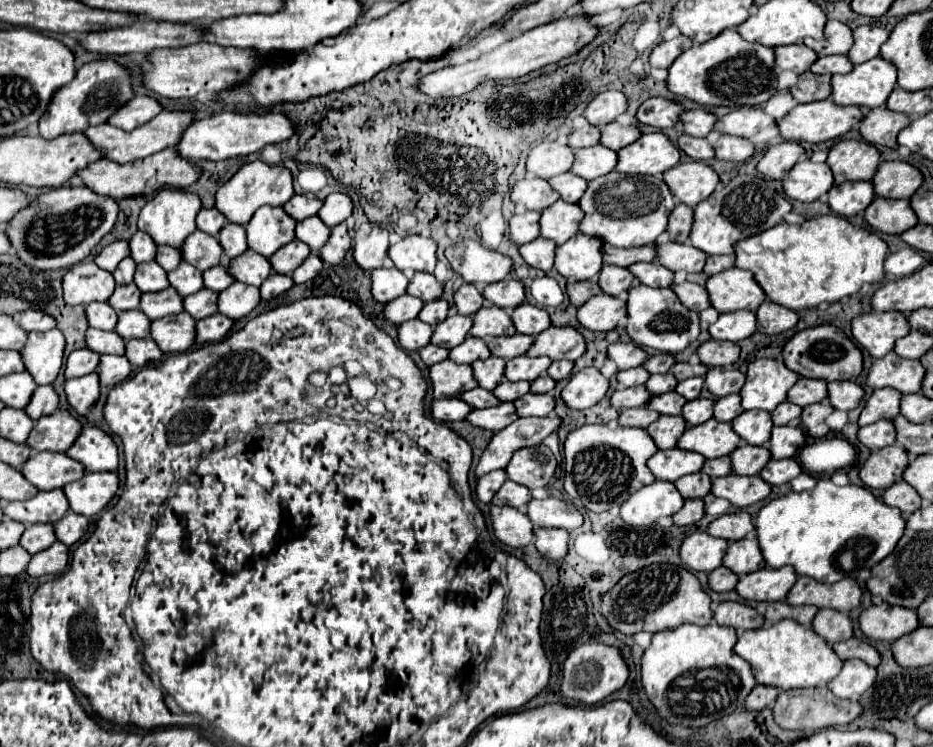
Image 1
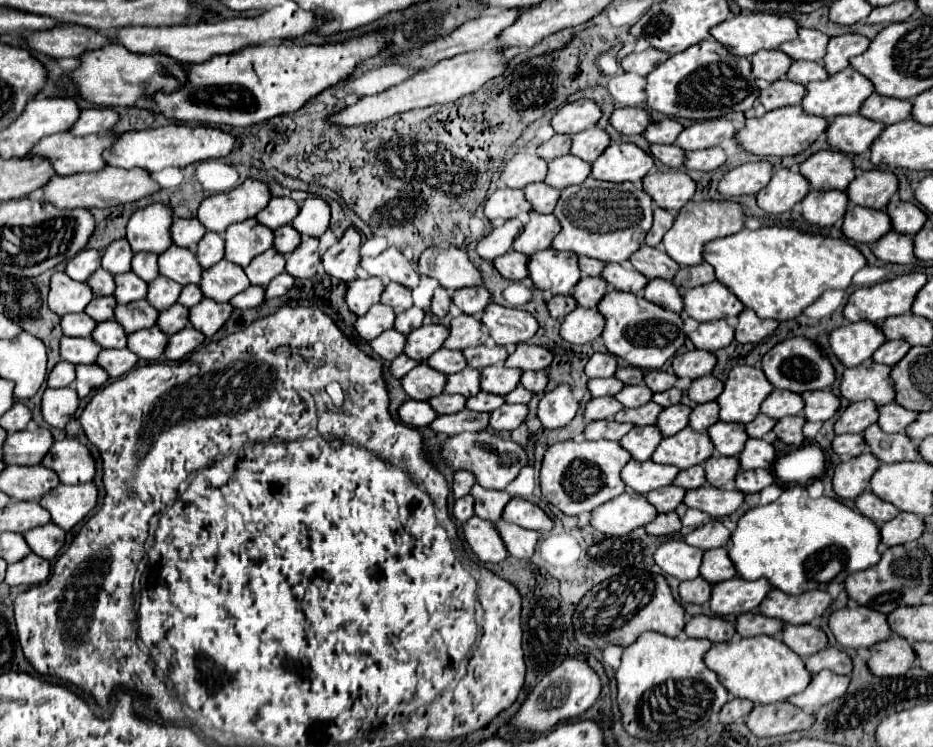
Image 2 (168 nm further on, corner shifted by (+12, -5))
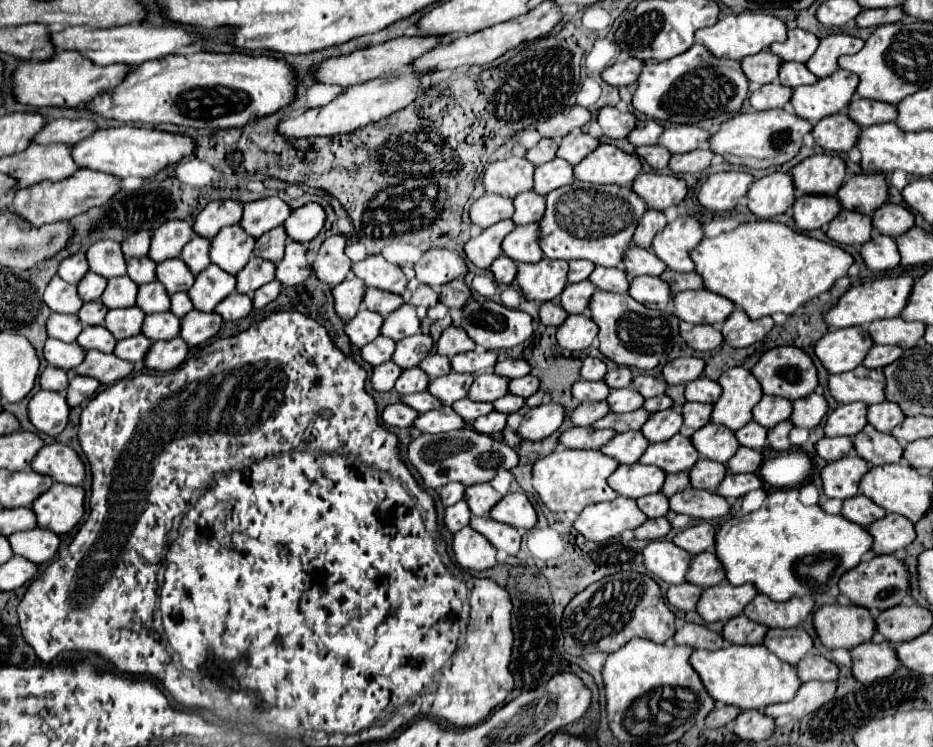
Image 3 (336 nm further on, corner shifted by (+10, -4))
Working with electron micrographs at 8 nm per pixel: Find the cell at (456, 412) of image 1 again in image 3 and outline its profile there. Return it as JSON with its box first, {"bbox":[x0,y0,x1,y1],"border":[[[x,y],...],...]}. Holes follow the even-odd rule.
{"bbox":[383,403,419,427],"border":[[[395,403],[395,405],[389,405],[385,411],[383,411],[383,421],[387,425],[393,425],[393,427],[411,427],[415,417],[419,413],[415,409],[411,409],[409,405],[403,405],[403,403]]]}

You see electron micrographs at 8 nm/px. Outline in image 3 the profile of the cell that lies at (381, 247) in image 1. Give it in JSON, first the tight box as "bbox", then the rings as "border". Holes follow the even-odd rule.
{"bbox":[313,235,354,287],"border":[[[331,235],[329,239],[323,241],[319,255],[313,263],[315,275],[331,287],[354,275],[351,270],[351,259],[345,255],[345,245],[347,245],[345,235]]]}

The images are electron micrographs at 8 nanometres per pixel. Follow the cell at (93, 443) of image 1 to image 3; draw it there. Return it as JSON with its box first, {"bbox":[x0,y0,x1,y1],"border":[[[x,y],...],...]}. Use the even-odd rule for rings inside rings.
{"bbox":[31,443,85,485],"border":[[[61,443],[45,445],[33,459],[31,469],[67,485],[83,485],[85,481],[85,463],[71,447]]]}

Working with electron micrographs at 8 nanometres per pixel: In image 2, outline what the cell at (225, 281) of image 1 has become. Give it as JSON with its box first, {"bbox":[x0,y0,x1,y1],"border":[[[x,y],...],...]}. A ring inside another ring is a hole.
{"bbox":[179,286,203,308],"border":[[[185,286],[183,290],[181,290],[181,296],[179,296],[179,304],[181,306],[185,306],[185,308],[191,308],[191,306],[195,306],[197,302],[201,302],[203,300],[203,294],[201,294],[201,290],[199,290],[199,286]]]}

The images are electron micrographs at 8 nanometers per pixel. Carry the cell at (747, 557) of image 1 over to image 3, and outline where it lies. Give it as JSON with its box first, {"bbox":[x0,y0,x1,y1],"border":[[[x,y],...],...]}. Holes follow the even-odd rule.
{"bbox":[687,551,725,587],"border":[[[713,551],[695,555],[687,573],[687,581],[701,587],[713,587],[723,583],[725,577],[723,577],[723,565],[719,565],[719,557],[715,557]]]}

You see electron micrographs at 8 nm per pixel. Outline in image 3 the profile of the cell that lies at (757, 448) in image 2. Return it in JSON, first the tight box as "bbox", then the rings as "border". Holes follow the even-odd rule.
{"bbox":[729,447,763,473],"border":[[[739,447],[739,451],[729,459],[729,473],[755,473],[763,465],[763,453],[759,449]]]}

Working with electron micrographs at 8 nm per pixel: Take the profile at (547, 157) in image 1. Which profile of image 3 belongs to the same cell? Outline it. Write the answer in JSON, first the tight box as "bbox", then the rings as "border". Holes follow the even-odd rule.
{"bbox":[483,157,535,197],"border":[[[507,157],[487,167],[483,185],[485,191],[503,197],[517,197],[519,193],[533,189],[533,173],[535,165],[531,165],[531,161],[527,161],[525,157]]]}

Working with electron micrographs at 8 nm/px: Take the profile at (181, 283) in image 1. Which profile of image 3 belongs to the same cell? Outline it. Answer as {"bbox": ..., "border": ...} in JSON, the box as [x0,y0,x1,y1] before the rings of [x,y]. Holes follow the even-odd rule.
{"bbox":[137,281,171,315],"border":[[[153,281],[147,285],[139,287],[137,295],[137,305],[149,315],[149,313],[159,313],[159,311],[169,311],[171,307],[171,295],[167,289],[163,289],[161,281]]]}

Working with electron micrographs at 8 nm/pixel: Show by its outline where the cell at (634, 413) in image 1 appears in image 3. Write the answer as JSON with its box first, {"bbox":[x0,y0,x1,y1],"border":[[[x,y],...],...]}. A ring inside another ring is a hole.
{"bbox":[559,427,617,449],"border":[[[571,427],[559,437],[559,443],[569,449],[601,449],[603,443],[611,441],[615,435],[617,433],[613,429]]]}

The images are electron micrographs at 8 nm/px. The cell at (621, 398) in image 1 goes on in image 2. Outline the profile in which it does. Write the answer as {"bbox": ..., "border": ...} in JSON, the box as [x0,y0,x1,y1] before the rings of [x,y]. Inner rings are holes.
{"bbox":[583,398,623,422],"border":[[[591,398],[587,402],[587,406],[585,406],[583,418],[585,418],[585,422],[591,422],[591,420],[609,420],[621,408],[623,406],[615,398]]]}

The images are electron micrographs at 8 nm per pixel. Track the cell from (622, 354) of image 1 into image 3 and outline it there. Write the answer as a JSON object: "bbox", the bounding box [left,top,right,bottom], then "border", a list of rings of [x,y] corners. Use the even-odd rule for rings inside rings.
{"bbox":[581,357,607,381],"border":[[[587,357],[581,367],[581,377],[587,381],[599,381],[607,373],[607,365],[597,357]]]}

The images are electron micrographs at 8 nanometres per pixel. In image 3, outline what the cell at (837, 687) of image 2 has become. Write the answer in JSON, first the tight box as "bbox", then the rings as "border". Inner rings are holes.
{"bbox":[765,681,835,719],"border":[[[811,681],[801,685],[795,699],[779,703],[779,705],[769,705],[765,707],[765,713],[771,717],[791,715],[799,719],[819,709],[819,705],[825,705],[827,701],[831,701],[831,697],[835,697],[835,681]]]}

